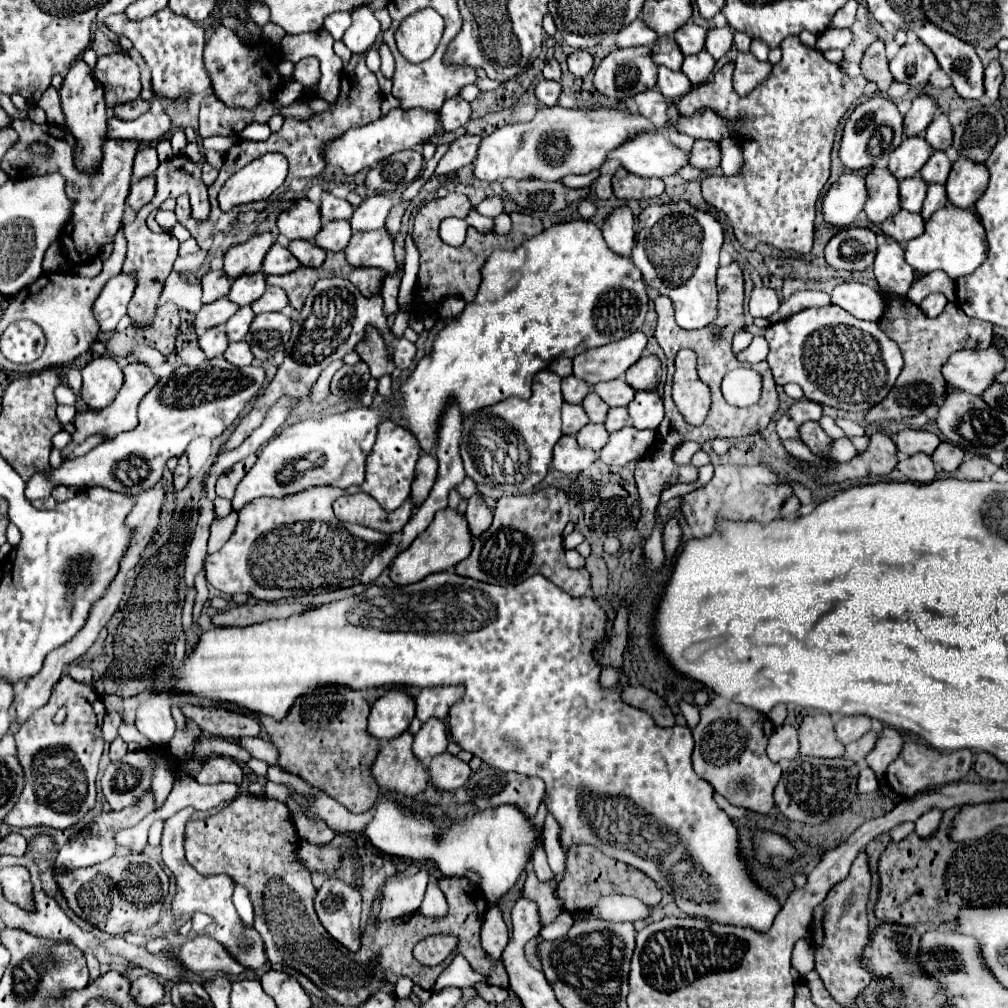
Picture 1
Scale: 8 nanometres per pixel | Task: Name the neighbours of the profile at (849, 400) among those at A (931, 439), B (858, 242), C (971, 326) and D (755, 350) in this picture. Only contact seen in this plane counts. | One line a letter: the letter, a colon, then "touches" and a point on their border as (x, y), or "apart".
A: apart
B: apart
C: touches (901, 368)
D: touches (768, 345)

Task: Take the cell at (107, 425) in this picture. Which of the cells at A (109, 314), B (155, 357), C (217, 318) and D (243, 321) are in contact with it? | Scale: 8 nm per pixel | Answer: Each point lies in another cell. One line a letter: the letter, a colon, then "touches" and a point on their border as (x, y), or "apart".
A: apart
B: touches (141, 362)
C: apart
D: apart

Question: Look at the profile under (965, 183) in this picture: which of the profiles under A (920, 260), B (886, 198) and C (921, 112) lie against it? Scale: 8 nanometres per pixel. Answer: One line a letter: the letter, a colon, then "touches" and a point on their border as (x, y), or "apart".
A: touches (959, 206)
B: apart
C: apart

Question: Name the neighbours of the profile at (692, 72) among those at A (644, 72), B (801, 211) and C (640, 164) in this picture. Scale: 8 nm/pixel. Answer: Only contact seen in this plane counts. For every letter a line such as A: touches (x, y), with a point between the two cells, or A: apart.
A: apart
B: touches (703, 81)
C: apart

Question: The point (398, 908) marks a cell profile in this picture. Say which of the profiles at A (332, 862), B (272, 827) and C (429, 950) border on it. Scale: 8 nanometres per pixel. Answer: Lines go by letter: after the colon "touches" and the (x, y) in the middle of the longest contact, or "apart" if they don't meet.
A: apart
B: touches (393, 916)
C: apart

